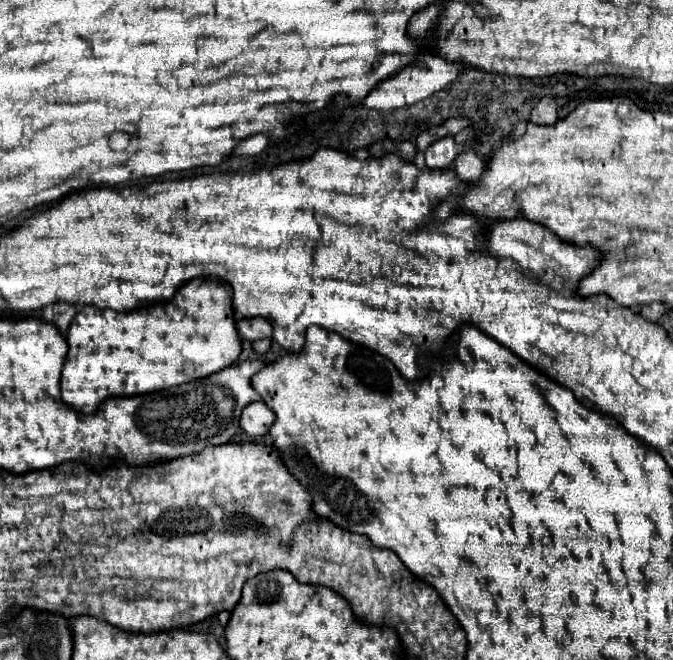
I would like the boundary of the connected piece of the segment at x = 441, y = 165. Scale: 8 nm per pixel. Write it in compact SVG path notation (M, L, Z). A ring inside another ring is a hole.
M444 136L426 148L424 152L426 166L432 170L444 170L454 162L454 158L460 152L462 152L462 146L452 136Z

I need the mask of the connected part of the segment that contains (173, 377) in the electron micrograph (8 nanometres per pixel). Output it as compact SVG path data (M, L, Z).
M192 278L182 288L178 288L178 292L166 304L138 308L134 312L82 306L70 324L66 342L68 356L60 376L62 400L84 414L94 414L106 398L136 396L206 378L214 372L220 372L222 368L232 366L242 352L234 310L230 304L230 284L218 278Z

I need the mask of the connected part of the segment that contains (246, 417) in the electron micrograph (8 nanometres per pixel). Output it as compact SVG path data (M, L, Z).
M256 402L256 404L248 404L244 408L240 426L250 436L264 436L264 434L268 434L274 420L276 420L276 414L264 402Z

